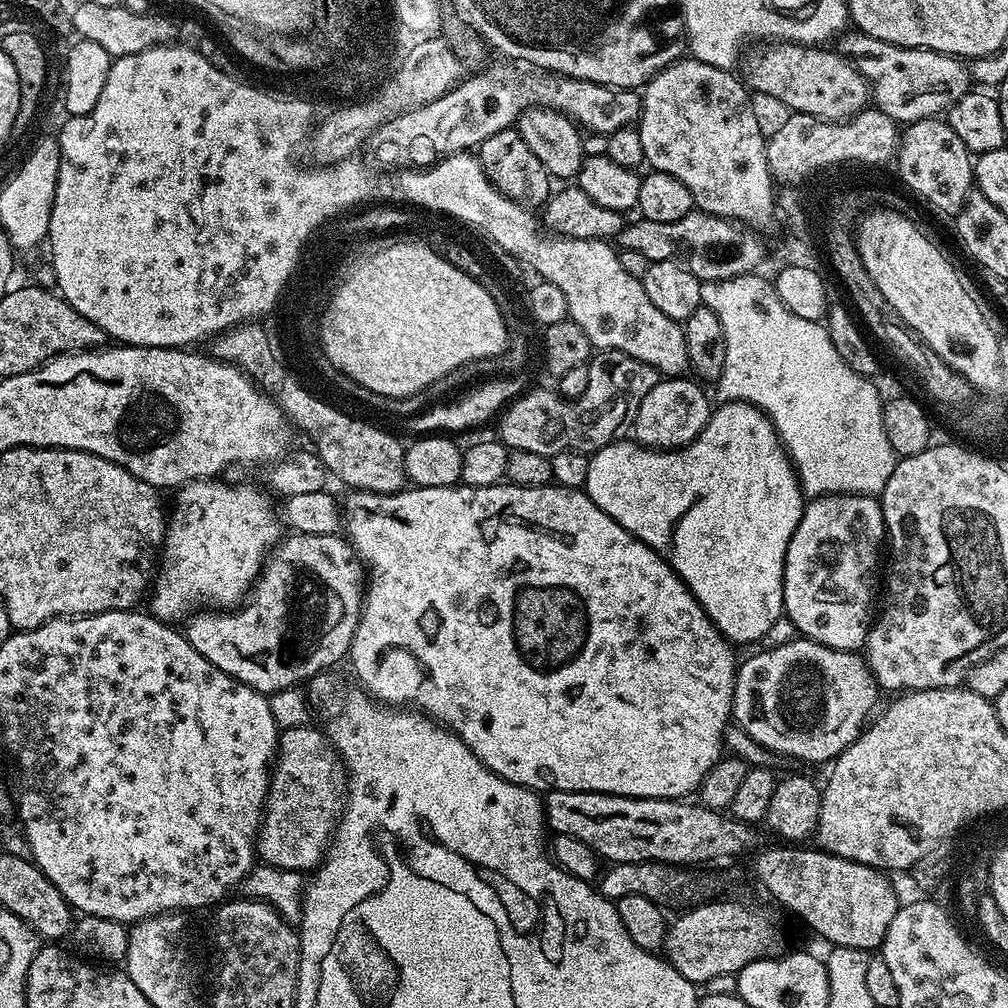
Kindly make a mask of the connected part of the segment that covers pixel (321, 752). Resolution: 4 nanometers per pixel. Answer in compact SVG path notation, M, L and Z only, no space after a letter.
M295 724L279 733L274 767L268 782L268 797L264 799L264 814L260 829L256 831L255 843L256 855L263 863L301 874L315 869L323 860L346 803L346 769L331 740L321 729L319 732L318 729L311 728L310 724Z

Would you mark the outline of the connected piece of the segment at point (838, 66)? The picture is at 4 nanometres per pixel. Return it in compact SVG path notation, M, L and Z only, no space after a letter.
M760 42L755 46L749 47L747 49L746 55L742 60L742 68L748 71L748 76L746 75L746 84L753 93L761 92L764 96L769 96L772 100L777 100L780 104L785 104L788 110L792 112L801 112L807 116L813 116L819 120L827 120L829 122L843 122L845 120L852 119L853 116L857 116L860 112L863 112L865 108L869 107L870 104L870 89L868 83L864 81L864 75L861 74L858 69L856 69L853 64L841 56L839 51L832 50L832 52L827 52L829 49L824 46L813 46L810 44L790 44L787 42Z

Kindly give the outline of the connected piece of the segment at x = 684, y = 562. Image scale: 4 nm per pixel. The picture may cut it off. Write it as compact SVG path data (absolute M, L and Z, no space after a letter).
M729 400L721 403L719 407L713 411L708 425L701 430L698 438L694 438L694 442L690 442L687 448L675 450L646 448L632 438L621 438L612 444L607 444L604 448L599 448L598 451L591 453L588 461L588 473L583 491L588 493L589 498L601 510L610 514L610 518L614 518L618 526L622 526L646 546L654 549L692 591L704 613L712 619L712 625L733 645L741 646L740 644L752 644L755 640L756 643L763 641L766 630L770 630L770 626L774 626L774 622L778 622L778 618L784 615L784 559L790 538L804 513L806 497L800 491L800 479L796 476L788 451L784 449L779 434L768 421L768 415L756 405L747 404L745 400Z

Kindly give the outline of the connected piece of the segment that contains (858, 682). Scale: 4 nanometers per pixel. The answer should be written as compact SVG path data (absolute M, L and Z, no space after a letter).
M803 638L759 651L745 664L743 661L737 667L731 719L754 742L760 743L780 758L793 756L808 764L825 765L835 761L859 738L866 721L873 715L872 707L876 704L878 685L868 668L868 661L863 655L834 650L830 646L822 646Z

